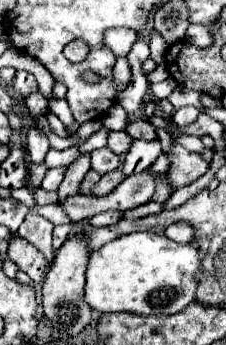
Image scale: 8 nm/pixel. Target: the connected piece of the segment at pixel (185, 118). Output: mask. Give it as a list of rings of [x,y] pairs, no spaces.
[[[183,106],[183,108],[179,108],[179,110],[173,114],[173,122],[179,124],[179,126],[187,126],[187,124],[195,122],[195,120],[199,118],[199,114],[201,114],[201,112],[199,112],[195,106]]]

